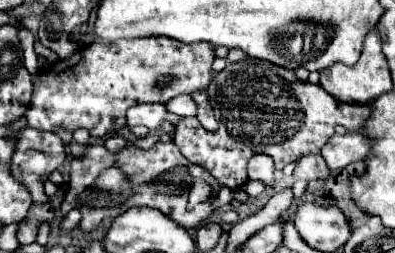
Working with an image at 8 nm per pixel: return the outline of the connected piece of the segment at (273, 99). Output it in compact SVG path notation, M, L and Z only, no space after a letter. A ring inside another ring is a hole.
M242 59L226 65L224 71L212 77L206 91L218 119L218 129L214 133L208 133L204 131L200 121L182 119L176 127L174 143L188 161L206 167L220 181L220 185L230 189L240 189L248 181L246 163L250 155L266 153L274 159L276 167L284 167L306 153L320 153L322 145L334 135L334 127L338 125L338 121L328 121L328 111L334 111L336 101L330 97L320 97L320 85L300 81L294 71L258 59Z

